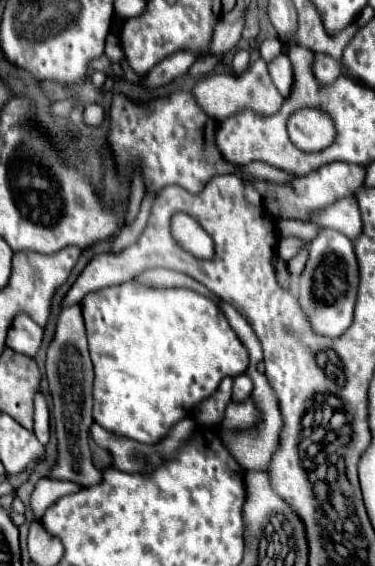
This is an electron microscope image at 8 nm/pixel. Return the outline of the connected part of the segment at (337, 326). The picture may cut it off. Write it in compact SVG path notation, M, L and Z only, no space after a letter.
M323 228L315 240L309 242L309 260L299 278L299 304L311 320L317 334L339 338L353 322L353 308L359 286L359 264L355 258L353 242L331 228Z

